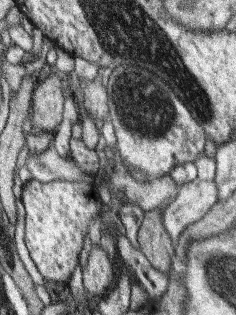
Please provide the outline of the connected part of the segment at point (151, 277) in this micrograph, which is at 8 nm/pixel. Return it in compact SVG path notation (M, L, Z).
M126 236L119 237L117 241L118 254L126 264L129 271L139 281L150 299L158 299L168 290L172 275L158 271L148 263L148 259L139 249L134 249L132 241Z

